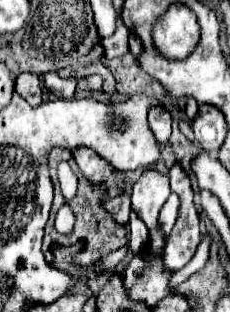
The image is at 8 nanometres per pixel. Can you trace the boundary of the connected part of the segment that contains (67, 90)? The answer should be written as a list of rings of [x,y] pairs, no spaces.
[[[47,73],[45,77],[45,87],[55,93],[57,97],[73,97],[73,83],[75,79],[61,79],[57,73]]]

